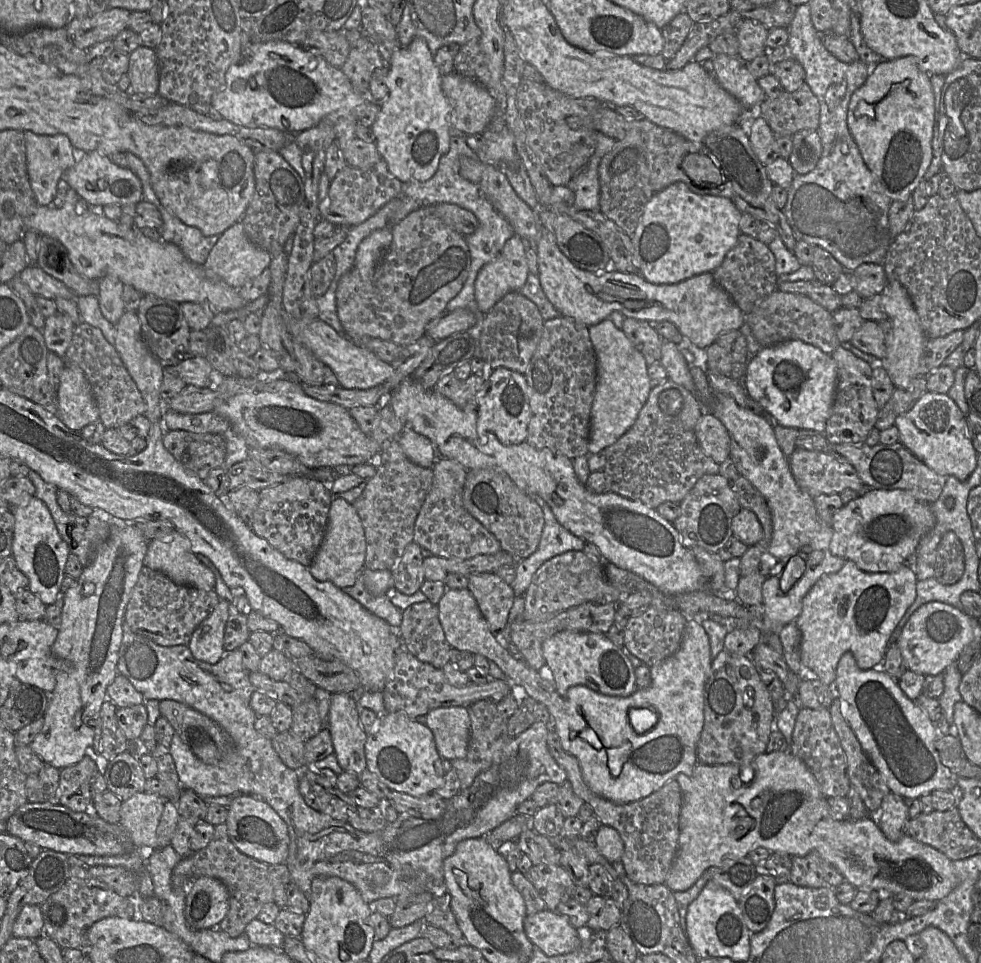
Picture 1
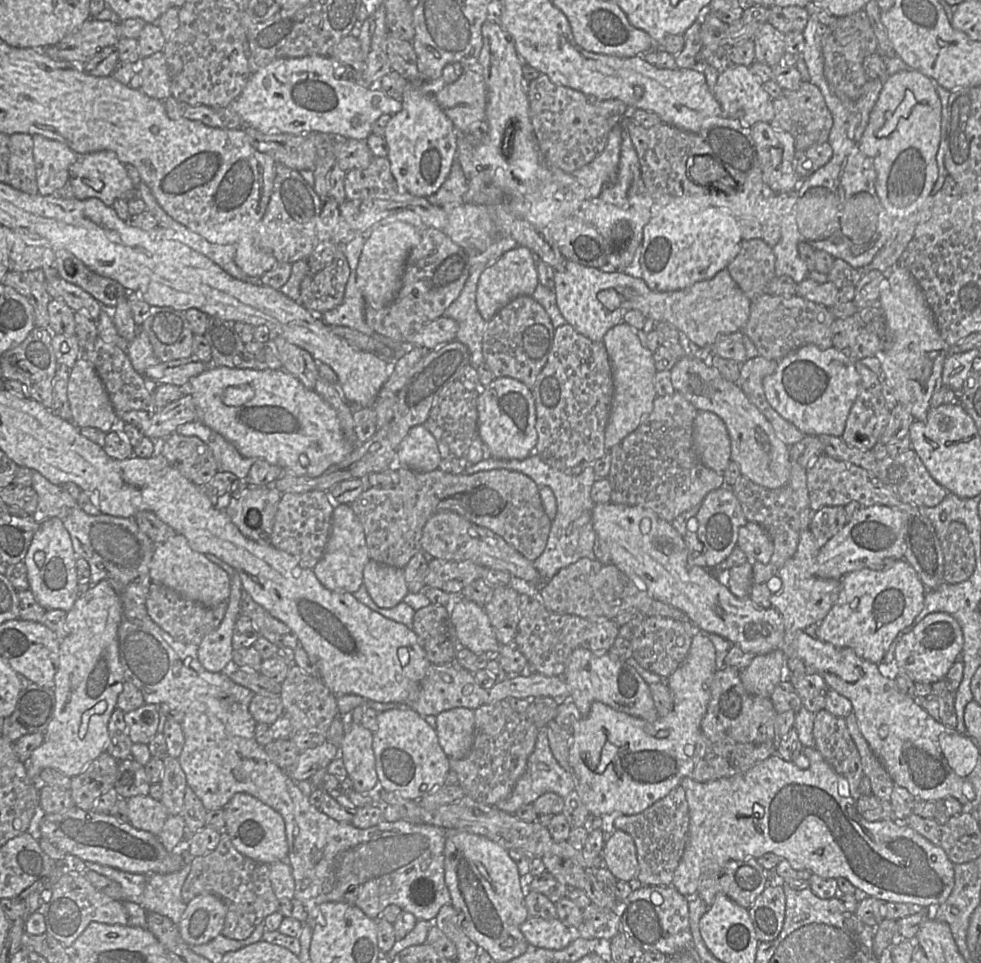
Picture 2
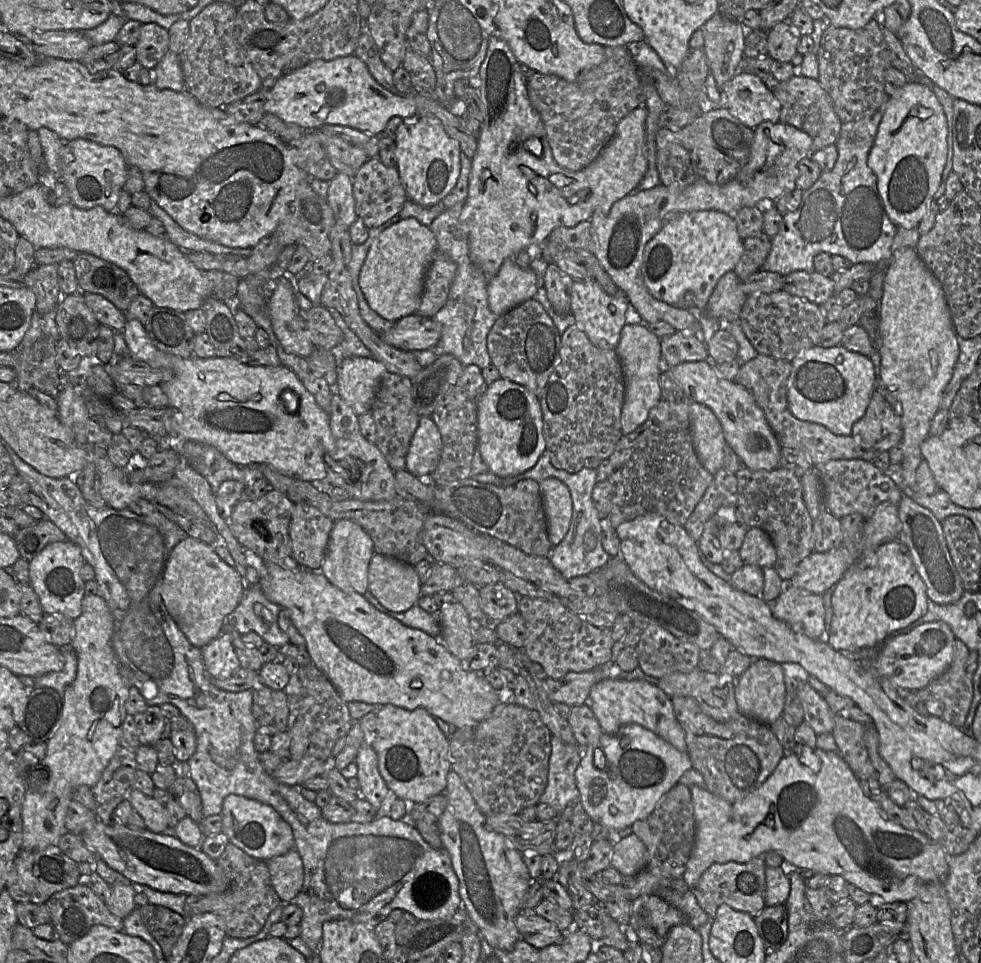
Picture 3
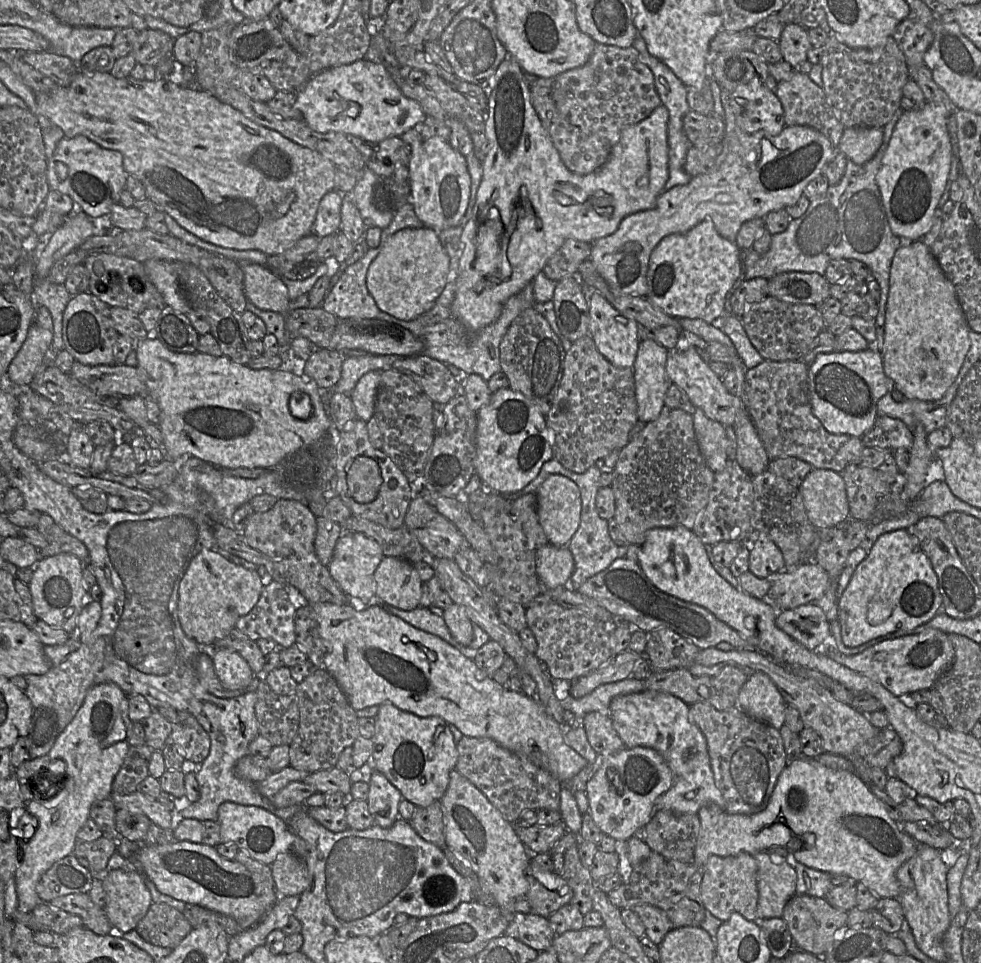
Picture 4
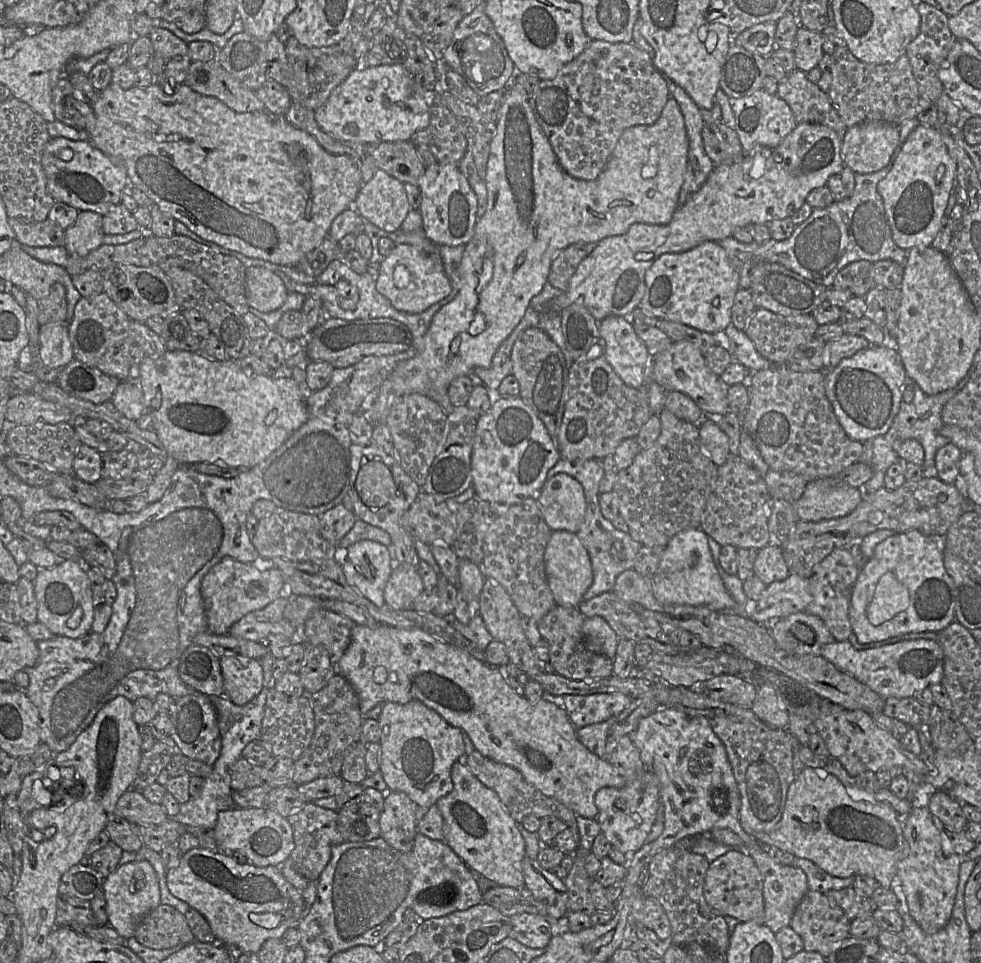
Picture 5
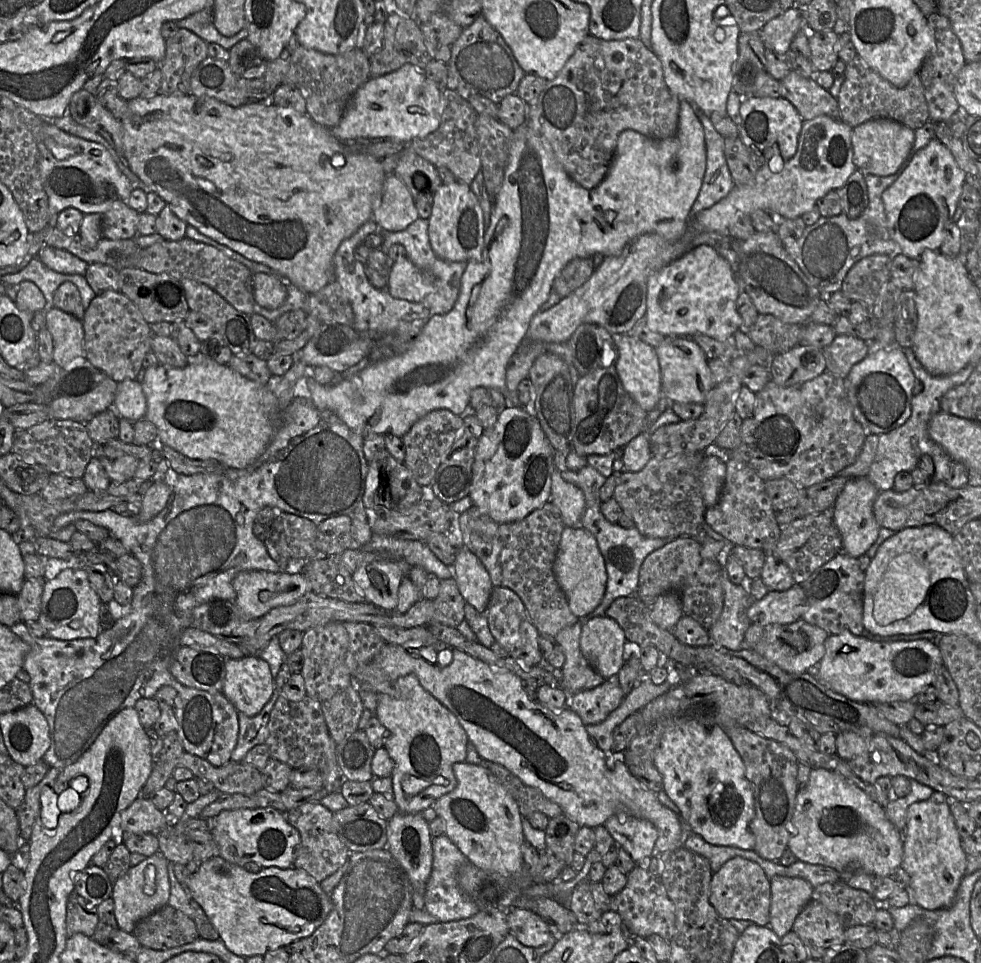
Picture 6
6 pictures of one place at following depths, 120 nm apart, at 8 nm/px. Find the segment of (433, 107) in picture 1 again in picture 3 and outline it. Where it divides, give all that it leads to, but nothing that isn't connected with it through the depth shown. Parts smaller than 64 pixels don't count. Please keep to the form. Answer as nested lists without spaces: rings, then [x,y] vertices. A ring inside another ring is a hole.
[[[418,115],[414,123],[402,123],[395,132],[395,157],[401,183],[408,199],[422,206],[440,203],[455,186],[460,173],[459,143],[432,116]]]

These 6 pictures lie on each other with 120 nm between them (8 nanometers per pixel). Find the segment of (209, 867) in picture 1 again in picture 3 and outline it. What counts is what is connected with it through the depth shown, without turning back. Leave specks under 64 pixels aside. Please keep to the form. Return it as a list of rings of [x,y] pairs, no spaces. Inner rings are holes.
[[[229,842],[216,863],[228,877],[229,888],[220,893],[188,895],[184,917],[187,919],[197,914],[214,913],[224,919],[227,936],[245,939],[257,935],[269,914],[282,903],[271,884],[267,862],[249,856]]]

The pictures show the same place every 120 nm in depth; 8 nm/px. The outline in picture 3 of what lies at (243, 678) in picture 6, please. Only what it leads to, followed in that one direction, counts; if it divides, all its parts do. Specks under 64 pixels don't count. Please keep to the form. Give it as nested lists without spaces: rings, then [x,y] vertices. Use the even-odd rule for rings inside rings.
[[[221,632],[216,639],[201,649],[201,653],[205,670],[211,678],[230,678],[241,668],[232,636],[228,632]]]

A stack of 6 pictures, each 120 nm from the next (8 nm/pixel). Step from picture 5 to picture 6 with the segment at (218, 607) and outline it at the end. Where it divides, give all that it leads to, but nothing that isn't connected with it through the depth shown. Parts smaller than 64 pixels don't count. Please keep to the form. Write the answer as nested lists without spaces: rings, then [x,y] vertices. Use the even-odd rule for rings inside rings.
[[[284,568],[280,572],[242,571],[233,579],[236,592],[234,603],[240,610],[244,620],[260,619],[271,609],[291,605],[304,594],[311,592],[310,584],[301,573],[291,573]]]

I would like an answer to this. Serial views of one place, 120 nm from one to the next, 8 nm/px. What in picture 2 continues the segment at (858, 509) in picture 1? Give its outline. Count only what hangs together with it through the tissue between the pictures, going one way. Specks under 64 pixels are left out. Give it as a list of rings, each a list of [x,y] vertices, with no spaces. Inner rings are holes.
[[[884,505],[861,507],[845,526],[821,549],[815,561],[815,575],[841,580],[846,574],[864,568],[880,569],[893,560],[904,559],[906,516]]]

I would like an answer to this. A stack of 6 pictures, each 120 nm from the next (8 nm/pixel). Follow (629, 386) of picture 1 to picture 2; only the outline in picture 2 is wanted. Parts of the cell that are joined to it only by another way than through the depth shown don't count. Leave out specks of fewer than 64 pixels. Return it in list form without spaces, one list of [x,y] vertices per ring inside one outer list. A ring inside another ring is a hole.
[[[625,322],[609,329],[603,337],[612,369],[613,399],[604,445],[607,451],[619,444],[626,436],[636,430],[653,410],[655,391],[655,374],[657,372],[652,353],[641,343],[638,330]]]

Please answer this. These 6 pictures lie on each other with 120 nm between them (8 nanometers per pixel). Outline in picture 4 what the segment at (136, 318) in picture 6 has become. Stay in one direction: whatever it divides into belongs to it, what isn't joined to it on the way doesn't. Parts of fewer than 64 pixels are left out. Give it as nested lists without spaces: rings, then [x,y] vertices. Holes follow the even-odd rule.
[[[89,292],[72,296],[63,314],[62,338],[75,360],[88,365],[114,364],[114,345],[119,336],[109,314],[110,306]]]

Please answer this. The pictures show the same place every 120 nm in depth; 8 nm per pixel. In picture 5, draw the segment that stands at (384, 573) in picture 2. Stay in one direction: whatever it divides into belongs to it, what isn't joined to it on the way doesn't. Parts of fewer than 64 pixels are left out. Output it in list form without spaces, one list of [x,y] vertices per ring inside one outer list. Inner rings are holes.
[[[395,563],[384,589],[385,604],[393,610],[411,609],[423,590],[423,581],[416,567]]]

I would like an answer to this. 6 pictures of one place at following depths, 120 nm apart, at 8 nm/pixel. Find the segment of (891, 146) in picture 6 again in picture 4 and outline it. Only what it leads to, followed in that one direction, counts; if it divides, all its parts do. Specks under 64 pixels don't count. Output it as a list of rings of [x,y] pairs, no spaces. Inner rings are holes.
[[[845,128],[838,151],[856,164],[871,160],[883,143],[883,128]]]

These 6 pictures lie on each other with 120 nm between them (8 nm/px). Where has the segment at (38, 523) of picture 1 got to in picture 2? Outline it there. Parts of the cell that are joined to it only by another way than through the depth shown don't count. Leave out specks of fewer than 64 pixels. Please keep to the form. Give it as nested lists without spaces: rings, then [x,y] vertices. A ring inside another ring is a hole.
[[[57,517],[43,520],[33,536],[24,564],[29,589],[45,610],[60,609],[68,612],[73,607],[79,596],[76,559],[71,537],[62,521]]]

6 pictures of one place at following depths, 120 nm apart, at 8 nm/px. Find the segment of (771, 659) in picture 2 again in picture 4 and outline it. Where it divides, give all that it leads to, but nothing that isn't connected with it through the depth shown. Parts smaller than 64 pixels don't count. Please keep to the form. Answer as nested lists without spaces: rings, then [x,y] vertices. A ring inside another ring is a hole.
[[[753,673],[737,696],[738,707],[754,719],[777,730],[785,724],[787,702],[771,679],[763,673]]]

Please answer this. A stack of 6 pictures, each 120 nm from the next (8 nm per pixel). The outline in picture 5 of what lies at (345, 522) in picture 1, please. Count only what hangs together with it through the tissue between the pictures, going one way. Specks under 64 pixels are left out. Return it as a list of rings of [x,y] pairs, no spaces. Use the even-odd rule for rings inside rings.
[[[361,540],[349,546],[343,553],[342,568],[350,586],[374,603],[377,607],[385,604],[384,589],[395,565],[390,547],[372,540]]]

